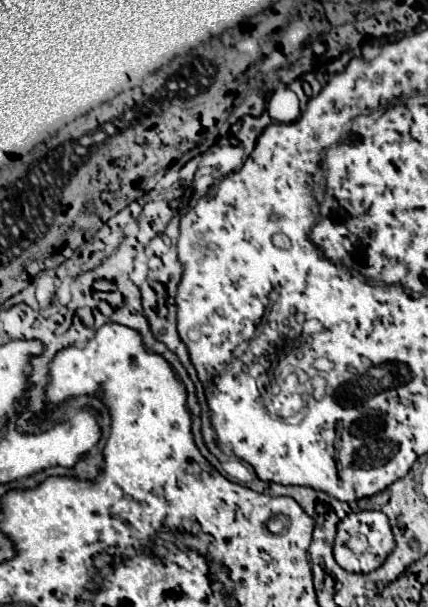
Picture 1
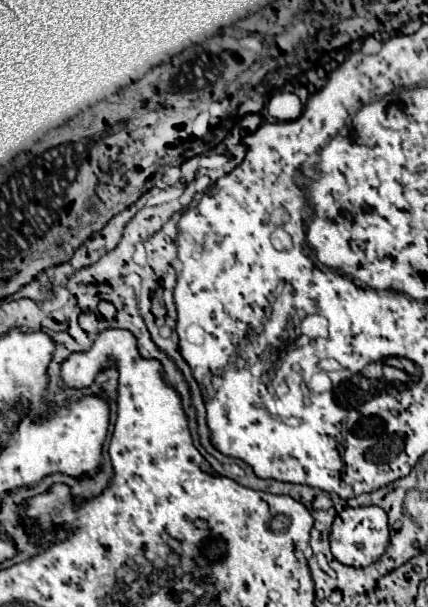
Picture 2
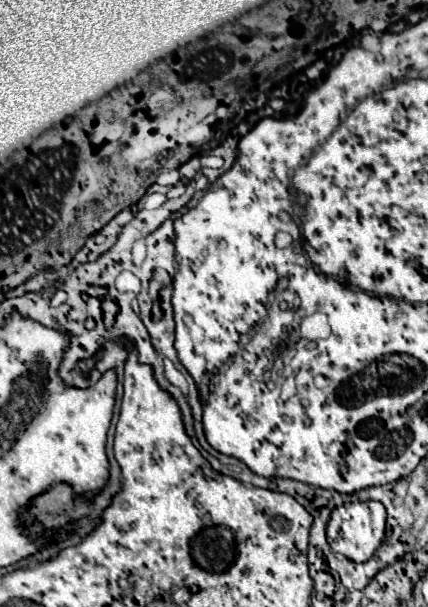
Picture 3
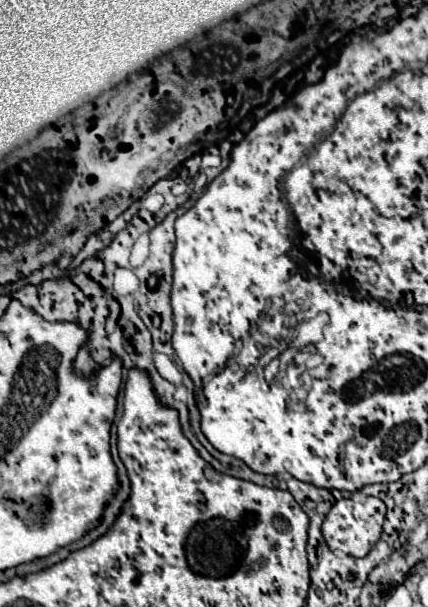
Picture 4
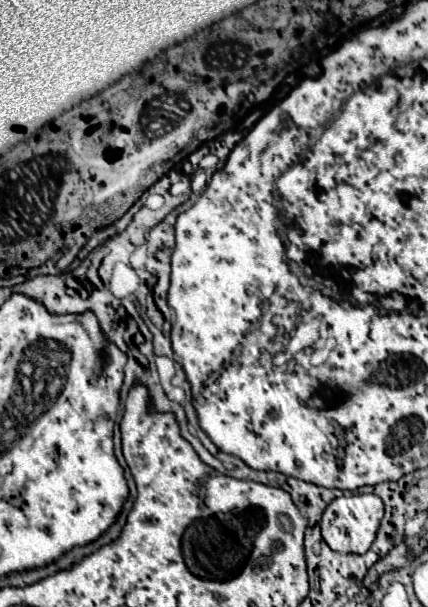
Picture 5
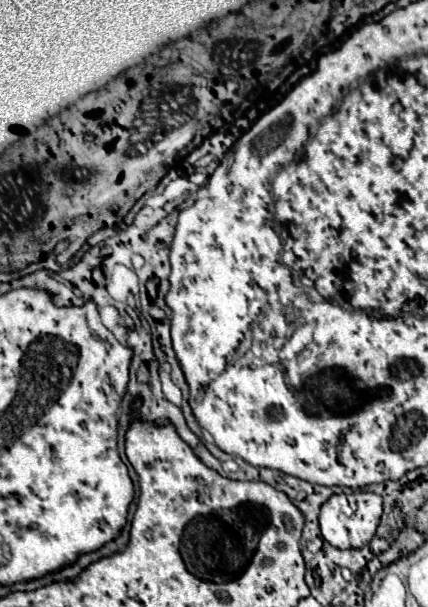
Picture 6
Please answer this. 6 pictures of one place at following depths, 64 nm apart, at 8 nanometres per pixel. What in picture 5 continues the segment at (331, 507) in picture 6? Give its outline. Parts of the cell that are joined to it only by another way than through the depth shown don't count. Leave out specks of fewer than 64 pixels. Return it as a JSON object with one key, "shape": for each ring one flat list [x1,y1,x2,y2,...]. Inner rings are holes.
{"shape":[[352,494,352,496,340,496,334,498,320,520,320,528,322,528,322,538,328,542,328,546,336,552,356,552,356,554,364,554,378,532,380,520,384,516,384,504,376,494]]}

